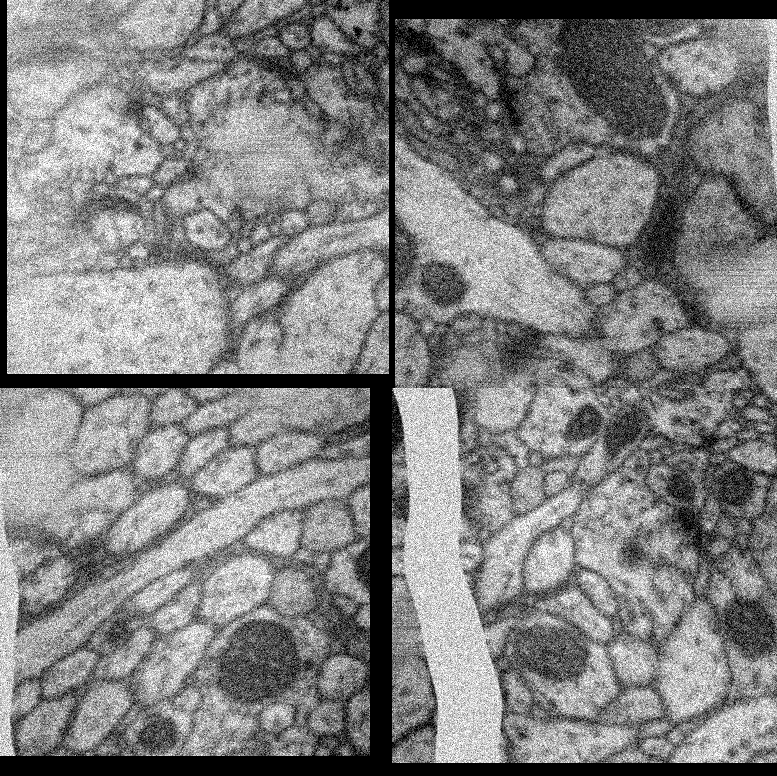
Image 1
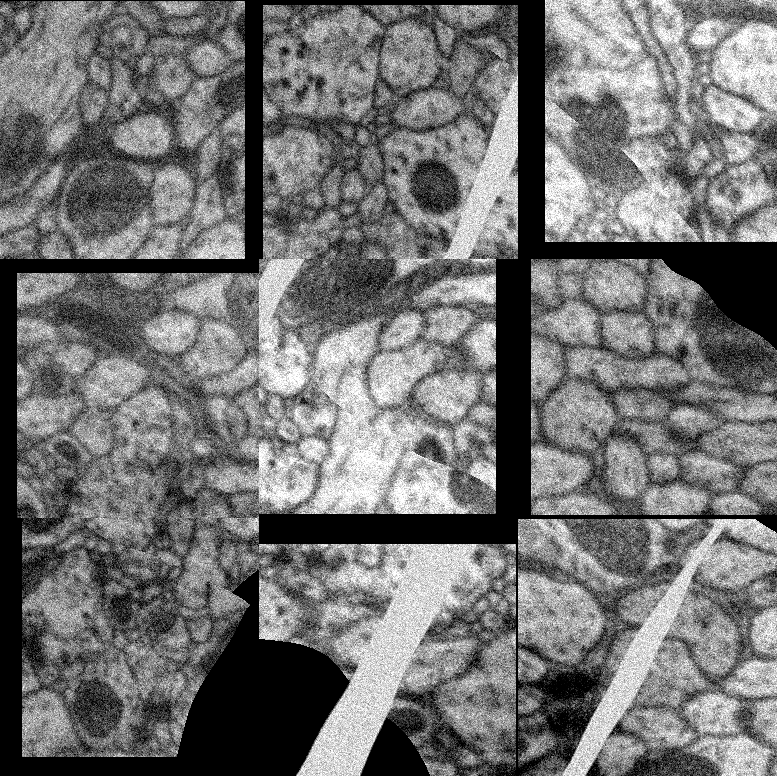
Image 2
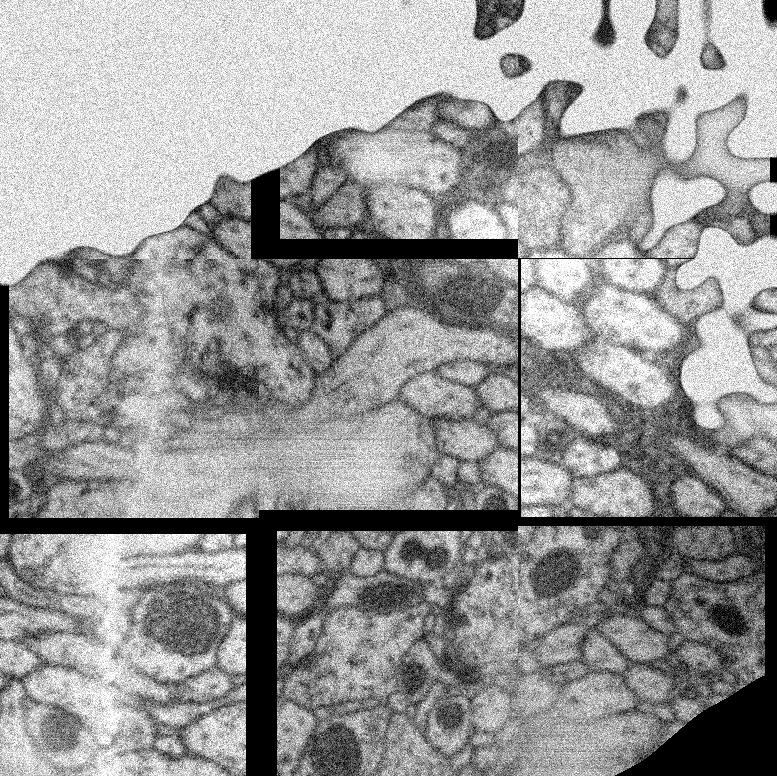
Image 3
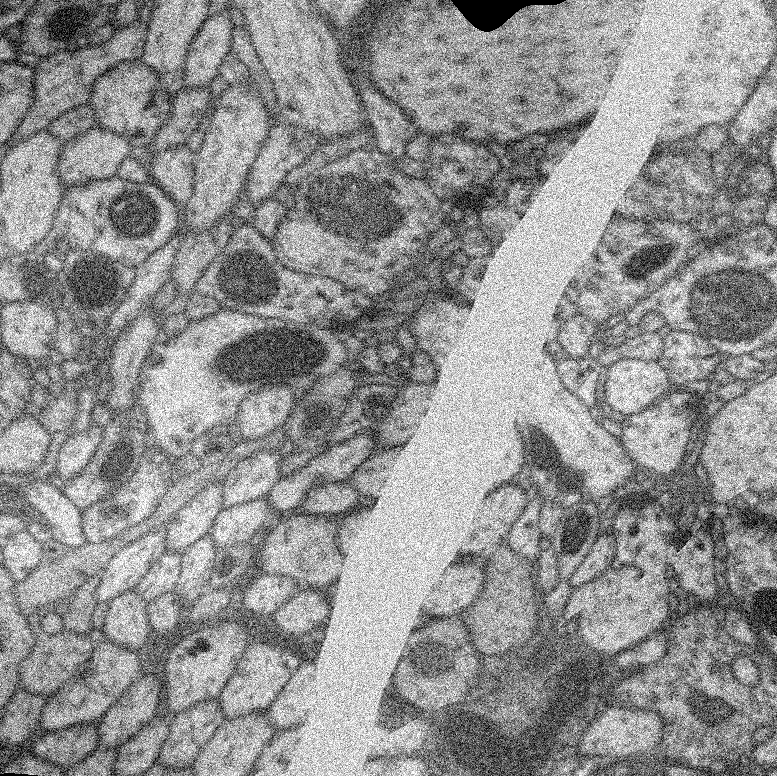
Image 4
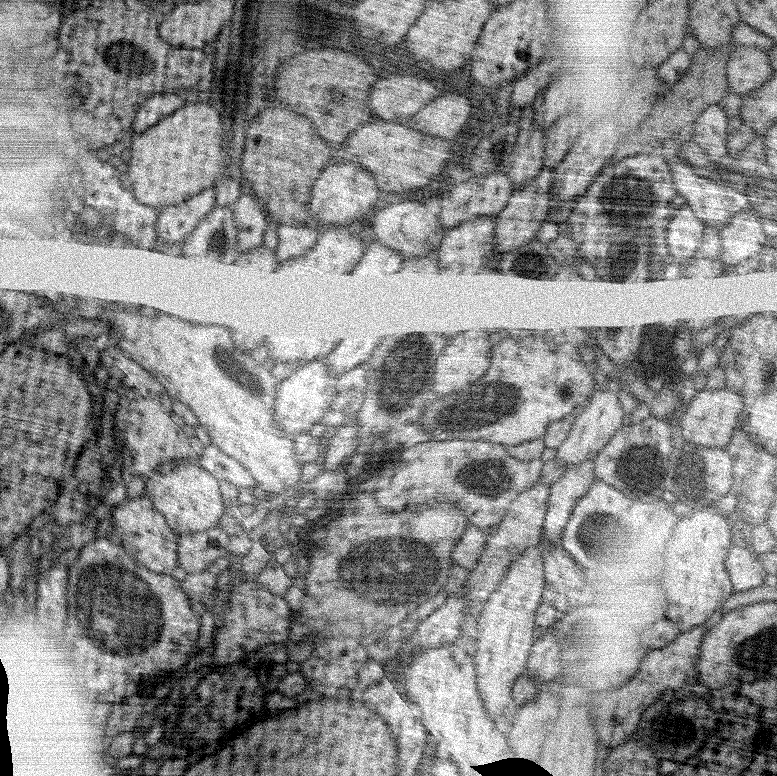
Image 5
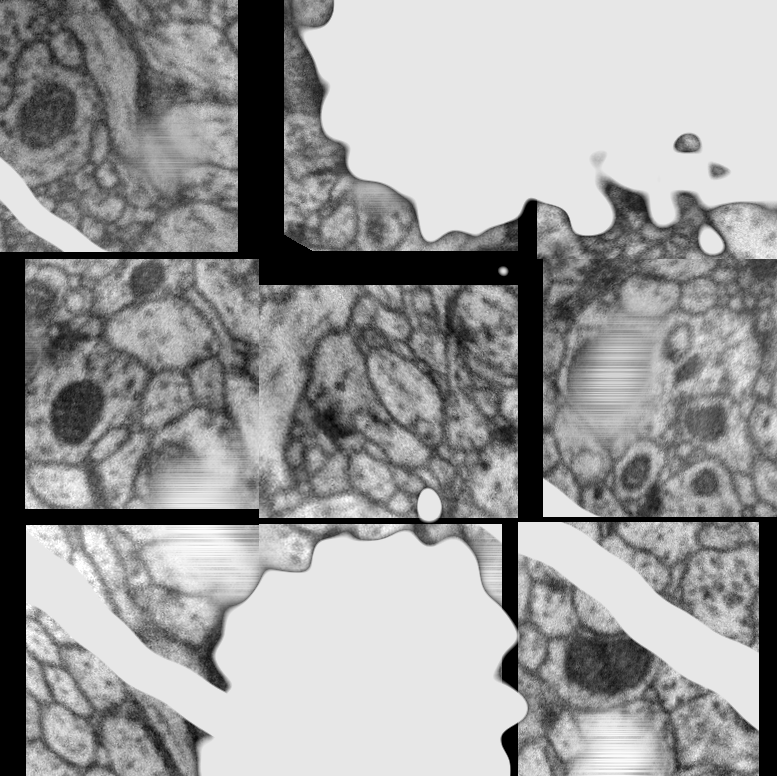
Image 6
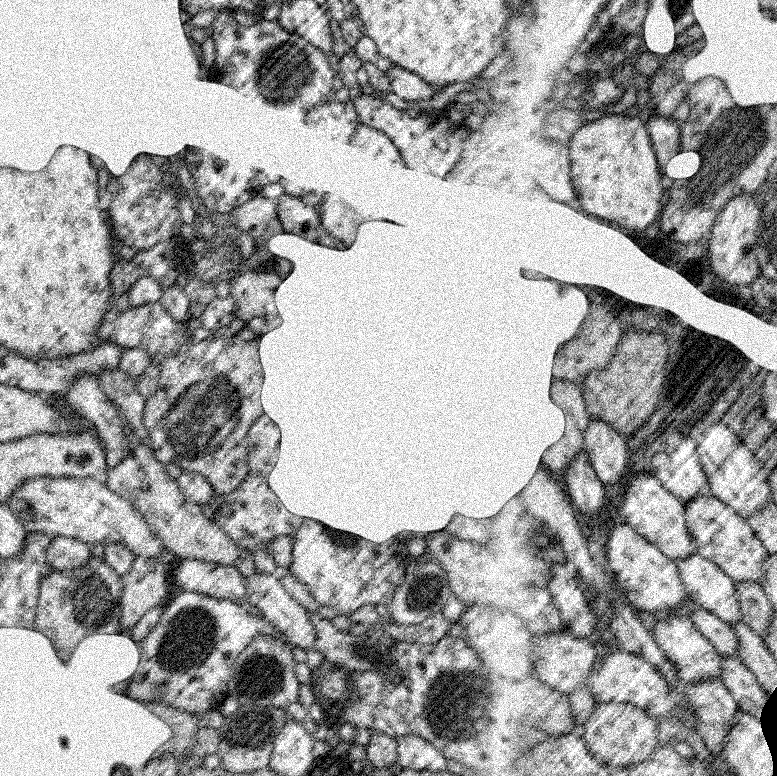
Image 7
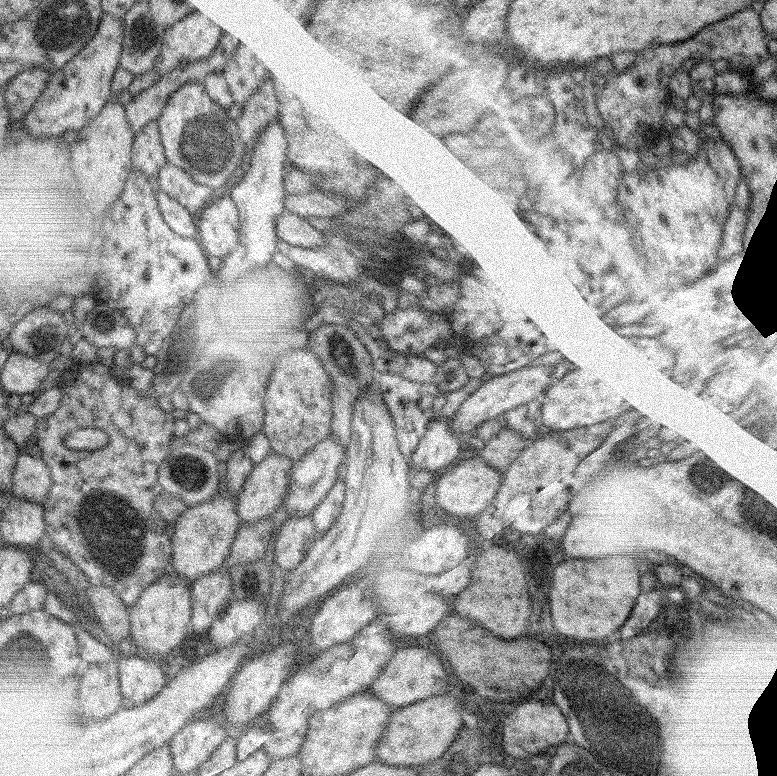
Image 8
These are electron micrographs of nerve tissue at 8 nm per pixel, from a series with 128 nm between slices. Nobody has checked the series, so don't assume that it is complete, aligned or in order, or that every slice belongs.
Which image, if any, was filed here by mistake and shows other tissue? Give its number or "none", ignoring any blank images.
none

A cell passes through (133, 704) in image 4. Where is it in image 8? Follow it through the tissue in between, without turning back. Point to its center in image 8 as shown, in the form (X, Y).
(191, 748)

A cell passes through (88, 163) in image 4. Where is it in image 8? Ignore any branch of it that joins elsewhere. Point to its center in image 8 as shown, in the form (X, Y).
(149, 153)

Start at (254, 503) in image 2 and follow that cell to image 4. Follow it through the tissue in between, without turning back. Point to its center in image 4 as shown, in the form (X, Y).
(77, 453)

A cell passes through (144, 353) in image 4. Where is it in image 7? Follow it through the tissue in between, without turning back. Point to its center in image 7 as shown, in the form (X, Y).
(266, 592)

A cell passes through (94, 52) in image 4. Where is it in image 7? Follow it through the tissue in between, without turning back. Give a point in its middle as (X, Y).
(3, 621)

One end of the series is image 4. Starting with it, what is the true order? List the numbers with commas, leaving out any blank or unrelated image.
4, 5, 7, 6, 1, 8, 3, 2

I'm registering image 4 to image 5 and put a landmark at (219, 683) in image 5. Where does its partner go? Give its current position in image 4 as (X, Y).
(656, 216)

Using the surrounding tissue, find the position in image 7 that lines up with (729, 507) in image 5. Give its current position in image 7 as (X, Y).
(210, 773)

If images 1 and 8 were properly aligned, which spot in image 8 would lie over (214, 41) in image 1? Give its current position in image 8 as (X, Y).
(537, 373)

